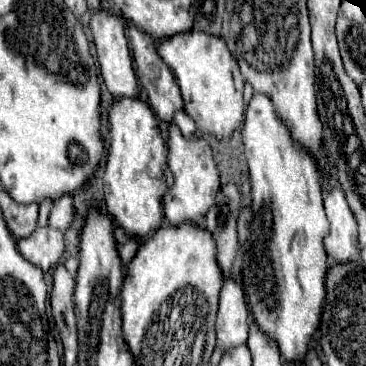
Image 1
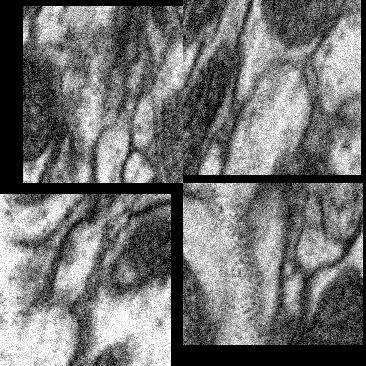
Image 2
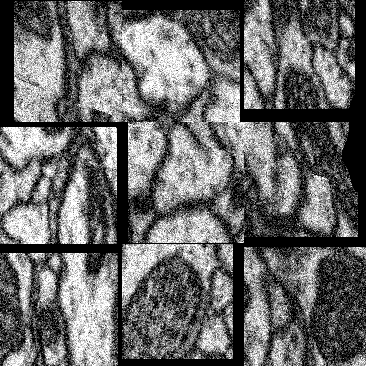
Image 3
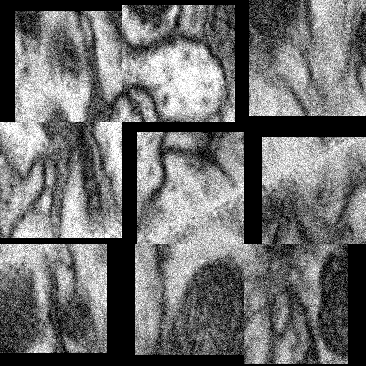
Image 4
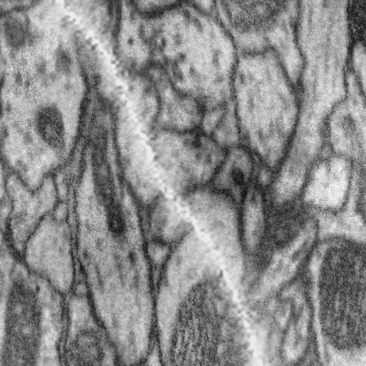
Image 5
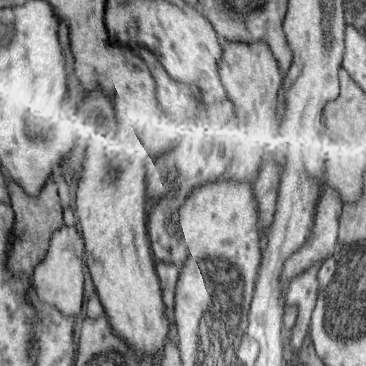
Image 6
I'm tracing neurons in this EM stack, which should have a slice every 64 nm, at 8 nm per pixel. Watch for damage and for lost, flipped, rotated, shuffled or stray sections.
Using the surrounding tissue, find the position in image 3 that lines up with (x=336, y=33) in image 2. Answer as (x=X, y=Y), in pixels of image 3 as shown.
(x=186, y=46)

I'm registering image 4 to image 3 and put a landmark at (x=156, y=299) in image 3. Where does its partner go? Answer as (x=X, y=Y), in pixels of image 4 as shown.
(x=201, y=305)

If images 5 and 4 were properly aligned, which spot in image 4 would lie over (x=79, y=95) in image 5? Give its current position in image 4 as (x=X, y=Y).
(x=83, y=93)

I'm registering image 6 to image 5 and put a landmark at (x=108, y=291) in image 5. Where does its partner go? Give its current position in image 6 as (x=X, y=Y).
(x=119, y=307)

